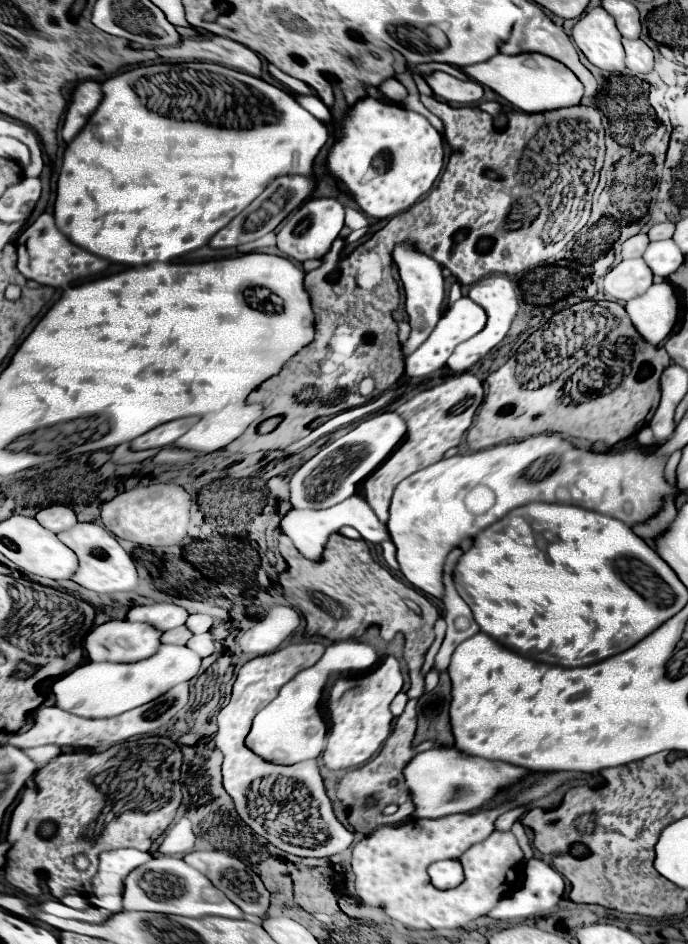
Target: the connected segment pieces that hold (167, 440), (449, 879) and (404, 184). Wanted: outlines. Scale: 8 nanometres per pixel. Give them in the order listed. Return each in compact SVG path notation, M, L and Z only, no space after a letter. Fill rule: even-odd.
M182 417L182 419L174 419L174 421L168 421L168 423L162 423L150 431L146 431L144 435L136 437L130 441L130 447L134 447L136 451L138 449L162 449L162 447L168 447L172 445L180 435L184 435L200 417Z
M456 859L450 861L436 861L428 867L428 875L434 887L438 889L452 889L458 883L462 883L464 873L462 873L462 865Z
M374 97L360 99L350 109L348 117L342 123L340 141L336 141L328 151L330 173L352 191L360 209L374 219L386 219L412 207L424 193L430 191L430 187L434 185L434 181L442 171L442 165L444 165L442 135L428 123L428 119L414 111L406 111L400 105L384 105Z

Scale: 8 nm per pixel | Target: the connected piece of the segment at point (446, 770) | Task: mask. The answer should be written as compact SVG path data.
M456 747L418 753L404 769L406 785L410 787L416 805L414 817L442 817L482 809L500 789L516 785L526 775L530 775L530 771L508 763L488 761L482 757L460 757Z

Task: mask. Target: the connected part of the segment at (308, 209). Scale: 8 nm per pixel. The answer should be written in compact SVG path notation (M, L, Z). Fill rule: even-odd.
M314 197L292 213L292 217L280 229L276 245L284 251L286 257L292 257L296 261L322 259L330 251L342 227L344 227L344 205L330 197Z

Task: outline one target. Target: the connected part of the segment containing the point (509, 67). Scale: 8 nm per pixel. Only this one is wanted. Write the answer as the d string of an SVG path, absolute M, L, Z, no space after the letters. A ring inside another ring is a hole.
M498 53L488 61L482 61L478 65L468 65L462 71L474 81L496 91L516 109L526 113L542 113L550 109L572 107L572 105L578 105L582 99L582 83L578 81L578 77L556 59L540 53L524 53L524 55L512 55L512 57Z

